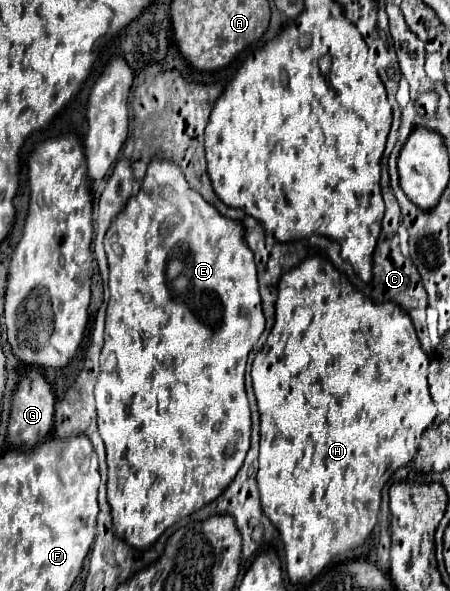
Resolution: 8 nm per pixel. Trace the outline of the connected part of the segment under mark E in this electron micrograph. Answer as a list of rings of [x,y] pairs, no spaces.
[[[163,156],[151,158],[147,174],[141,182],[141,188],[135,196],[127,200],[123,210],[111,222],[105,234],[105,252],[109,260],[109,306],[105,320],[105,346],[101,352],[101,368],[95,386],[97,400],[97,422],[99,434],[107,448],[107,464],[109,464],[109,482],[107,482],[107,500],[111,506],[115,534],[121,536],[133,548],[151,546],[169,526],[177,520],[189,516],[199,510],[207,502],[215,500],[235,478],[239,472],[245,454],[249,450],[251,438],[251,412],[245,396],[245,366],[247,356],[253,350],[255,342],[259,342],[261,332],[265,330],[265,316],[261,310],[259,286],[257,286],[257,268],[253,260],[253,252],[243,238],[243,226],[239,222],[231,222],[229,218],[215,212],[211,204],[207,204],[183,178],[183,172],[175,162]]]

